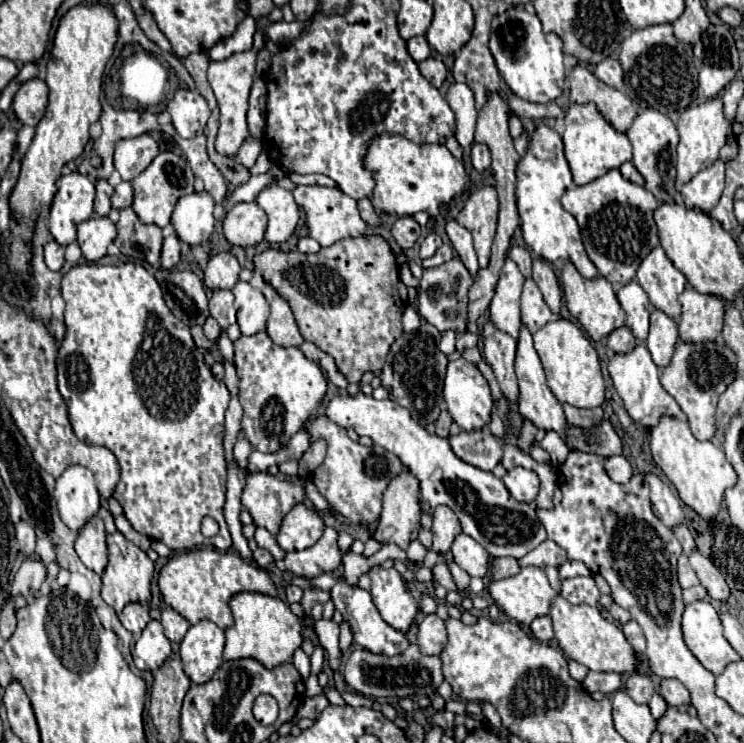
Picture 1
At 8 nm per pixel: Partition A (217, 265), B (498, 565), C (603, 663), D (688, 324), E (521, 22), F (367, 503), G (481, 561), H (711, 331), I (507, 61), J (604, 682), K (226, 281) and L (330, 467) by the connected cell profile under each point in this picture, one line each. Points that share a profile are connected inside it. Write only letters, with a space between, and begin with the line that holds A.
A K
B
C
D H
E I
F L
G
J

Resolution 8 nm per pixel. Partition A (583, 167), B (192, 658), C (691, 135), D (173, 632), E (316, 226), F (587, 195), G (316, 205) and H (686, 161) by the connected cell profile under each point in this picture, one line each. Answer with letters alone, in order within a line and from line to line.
A
B
C H
D
E G
F

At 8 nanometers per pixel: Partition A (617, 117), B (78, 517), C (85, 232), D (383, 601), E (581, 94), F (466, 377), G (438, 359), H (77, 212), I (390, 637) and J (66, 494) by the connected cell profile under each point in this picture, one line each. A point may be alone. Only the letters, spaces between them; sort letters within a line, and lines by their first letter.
A E
B J
C
D
F
G
H
I

